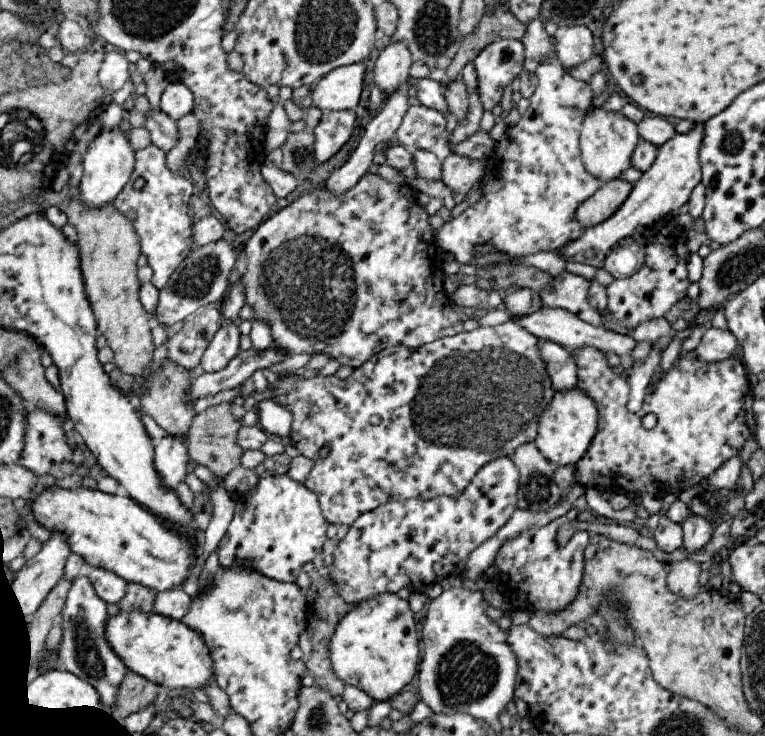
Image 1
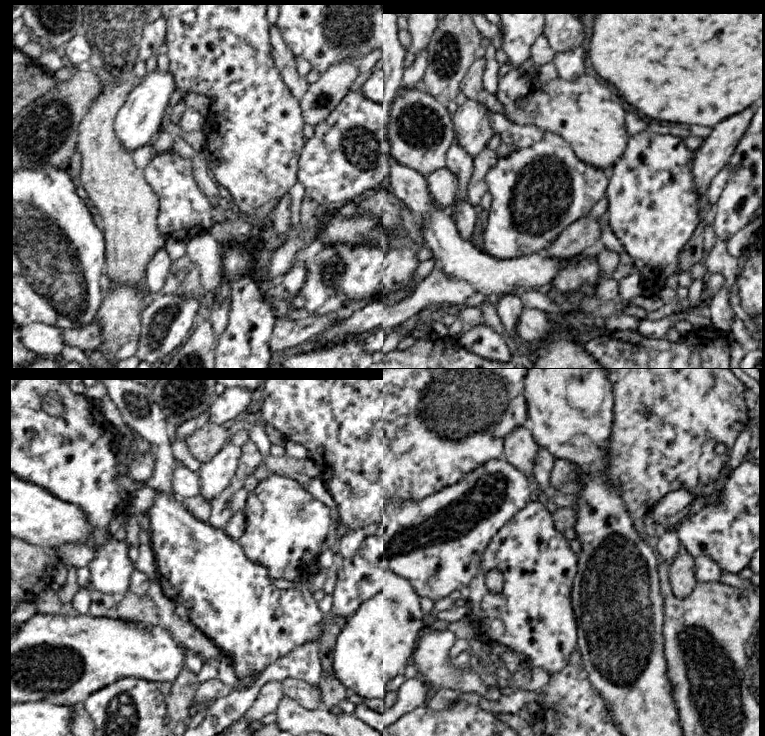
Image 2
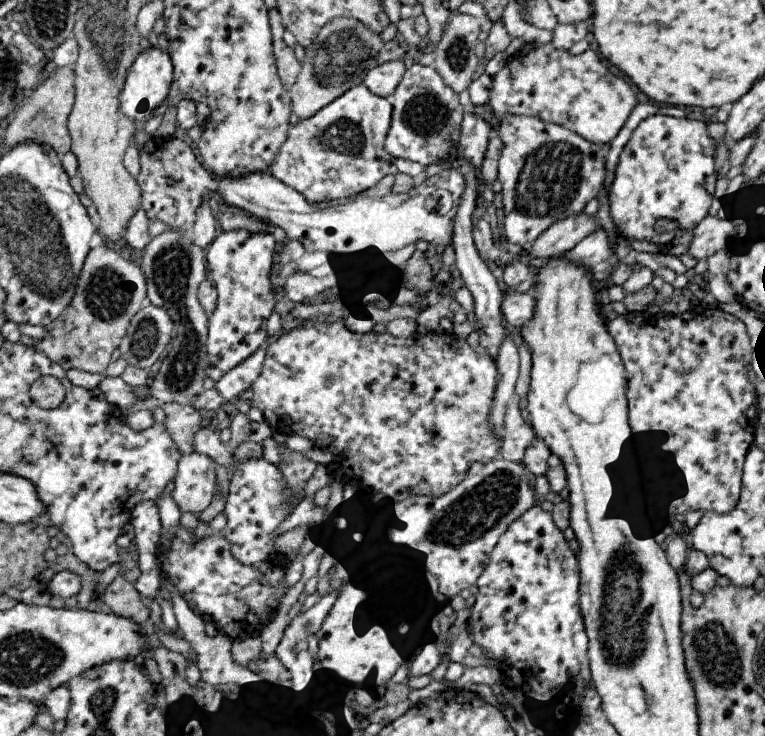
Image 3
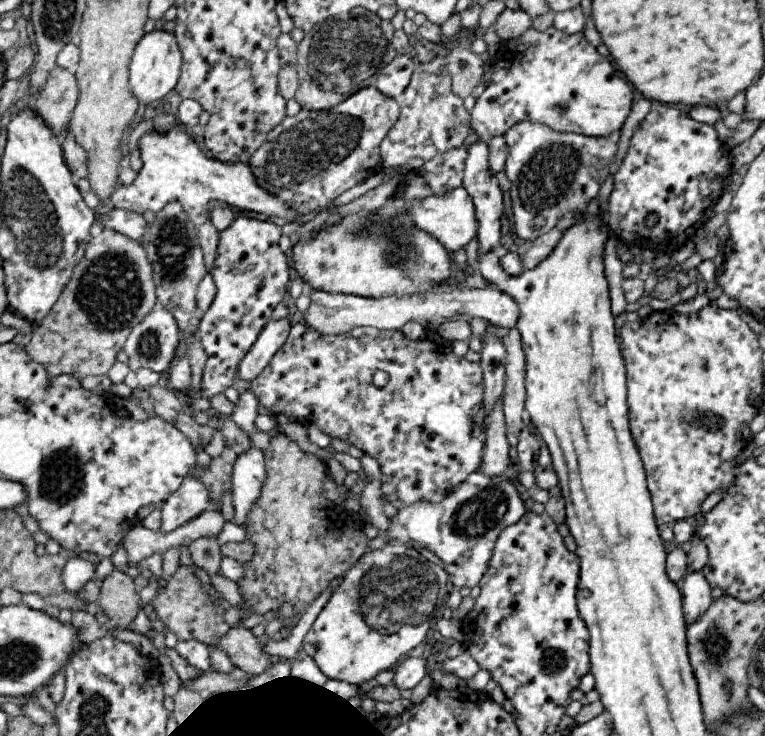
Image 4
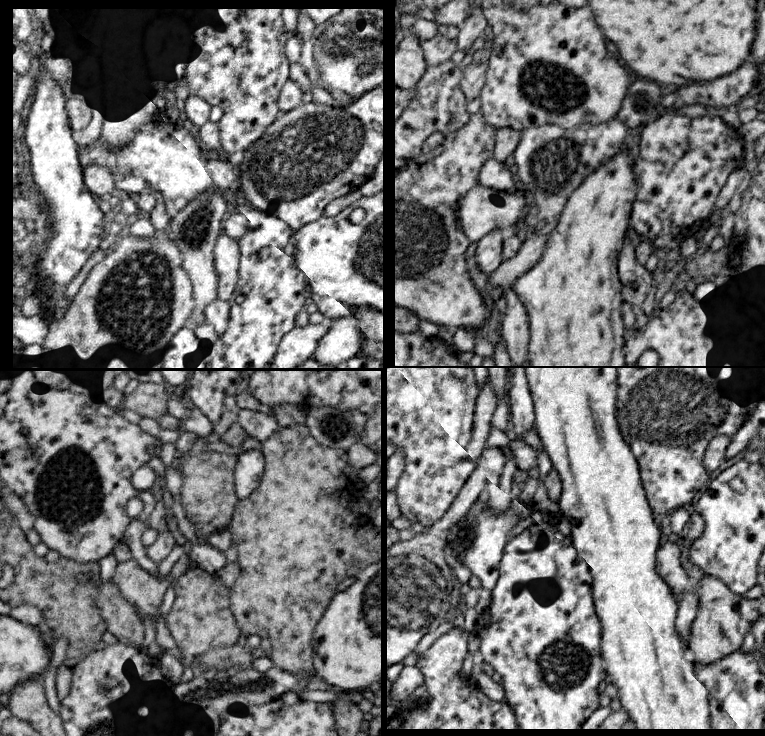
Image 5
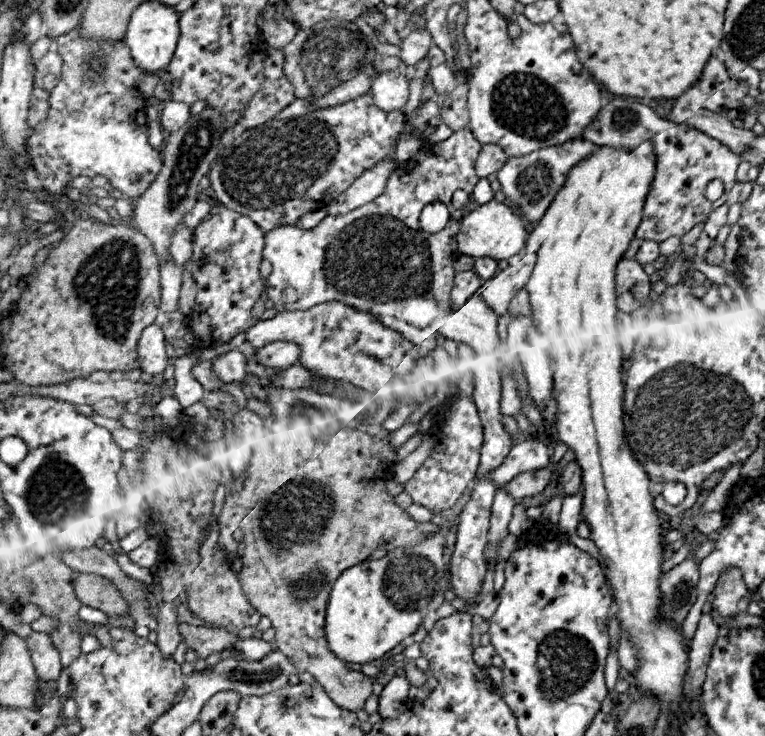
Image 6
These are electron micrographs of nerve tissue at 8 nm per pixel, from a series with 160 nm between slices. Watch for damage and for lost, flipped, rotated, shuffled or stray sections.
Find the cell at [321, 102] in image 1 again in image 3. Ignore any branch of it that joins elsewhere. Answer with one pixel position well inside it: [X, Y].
[384, 81]

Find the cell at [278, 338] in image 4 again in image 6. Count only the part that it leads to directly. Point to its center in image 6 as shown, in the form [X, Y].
[335, 341]

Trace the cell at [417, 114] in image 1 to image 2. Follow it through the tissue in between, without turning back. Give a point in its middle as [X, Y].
[421, 131]

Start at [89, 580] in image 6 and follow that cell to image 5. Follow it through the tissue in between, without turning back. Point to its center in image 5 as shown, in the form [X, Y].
[124, 621]

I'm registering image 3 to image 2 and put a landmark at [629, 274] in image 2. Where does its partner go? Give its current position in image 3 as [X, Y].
[633, 260]

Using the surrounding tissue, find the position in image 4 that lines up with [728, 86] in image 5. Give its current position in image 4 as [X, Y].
[723, 96]

